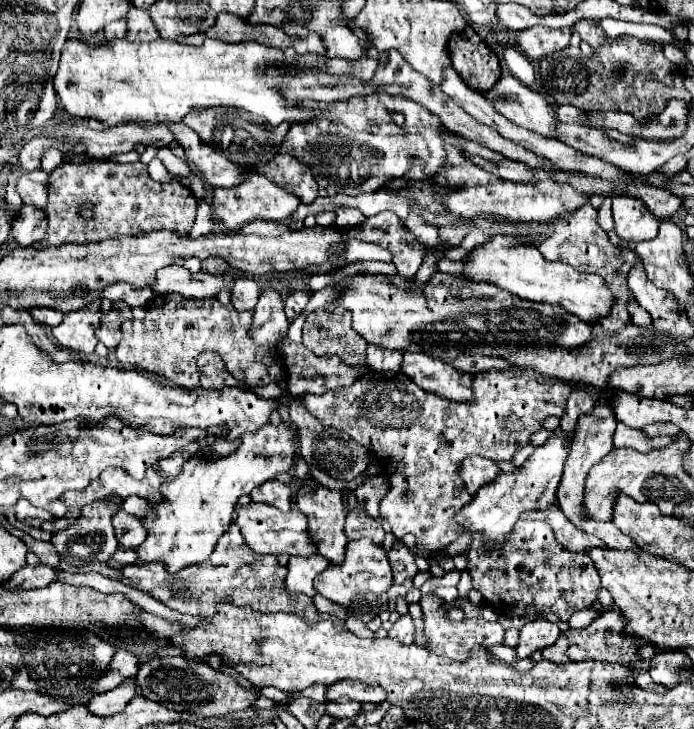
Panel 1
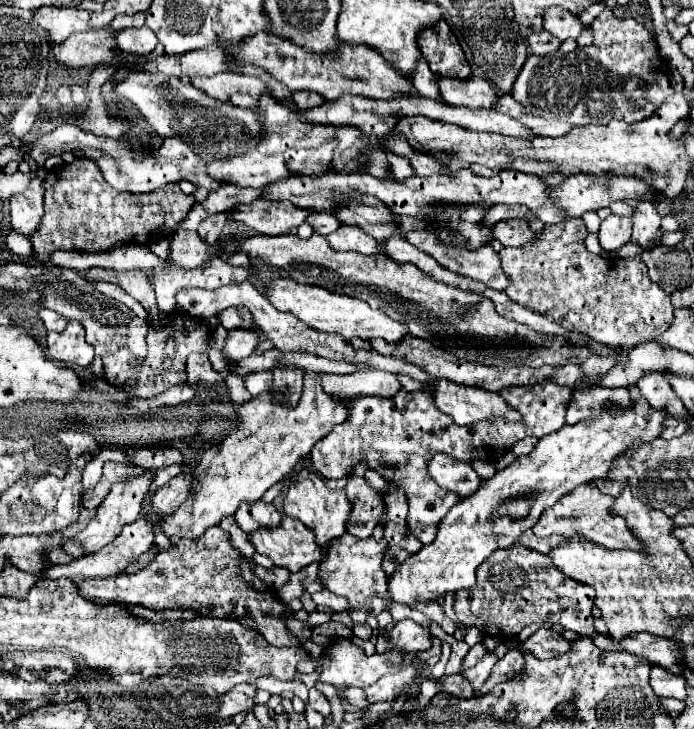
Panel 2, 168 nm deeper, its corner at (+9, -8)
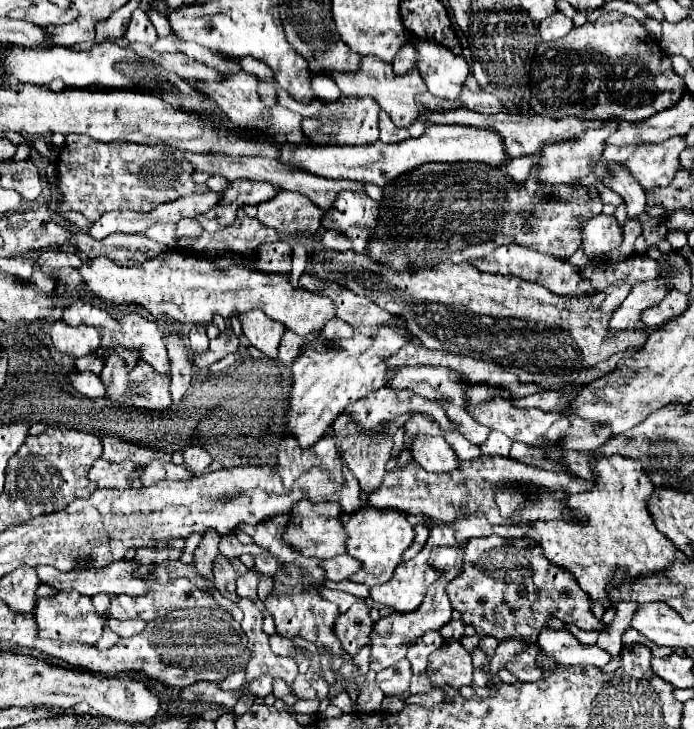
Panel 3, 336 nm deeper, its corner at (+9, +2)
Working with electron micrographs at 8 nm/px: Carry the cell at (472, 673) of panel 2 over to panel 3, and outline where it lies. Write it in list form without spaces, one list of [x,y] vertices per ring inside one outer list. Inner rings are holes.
[[[456,639],[450,641],[448,649],[434,651],[428,661],[428,675],[434,687],[450,683],[456,689],[460,689],[462,685],[470,685],[472,671],[474,671],[472,657],[466,651],[466,647]]]

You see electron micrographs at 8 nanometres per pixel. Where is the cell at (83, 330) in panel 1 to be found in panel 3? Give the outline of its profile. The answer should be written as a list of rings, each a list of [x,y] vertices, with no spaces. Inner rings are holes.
[[[58,321],[52,327],[52,343],[66,355],[84,357],[100,347],[100,335],[94,327],[68,327]]]

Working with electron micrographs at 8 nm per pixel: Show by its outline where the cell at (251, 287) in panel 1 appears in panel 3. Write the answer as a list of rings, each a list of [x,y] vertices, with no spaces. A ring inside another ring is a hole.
[[[250,309],[246,313],[240,313],[238,319],[240,319],[242,333],[246,335],[246,339],[264,355],[274,359],[278,355],[278,343],[286,327],[280,321],[266,317],[262,309]]]

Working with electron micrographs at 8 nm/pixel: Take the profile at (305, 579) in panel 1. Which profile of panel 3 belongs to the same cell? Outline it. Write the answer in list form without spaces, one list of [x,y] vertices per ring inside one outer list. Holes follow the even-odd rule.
[[[338,555],[330,561],[322,561],[322,569],[326,573],[328,581],[344,581],[352,573],[358,571],[358,561],[354,561],[350,555]]]

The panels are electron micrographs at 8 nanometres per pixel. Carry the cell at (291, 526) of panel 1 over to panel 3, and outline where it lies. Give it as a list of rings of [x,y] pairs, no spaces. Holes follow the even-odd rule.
[[[308,499],[298,501],[290,509],[290,523],[286,531],[282,533],[282,541],[292,547],[294,551],[302,553],[304,557],[318,557],[318,559],[330,559],[336,555],[346,553],[344,541],[346,533],[342,533],[342,523],[338,521],[340,517],[340,505],[338,503],[312,503]]]

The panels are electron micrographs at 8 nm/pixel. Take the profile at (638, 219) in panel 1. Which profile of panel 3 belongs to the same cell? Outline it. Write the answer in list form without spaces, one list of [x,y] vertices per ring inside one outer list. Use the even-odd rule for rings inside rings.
[[[596,215],[582,229],[582,245],[586,253],[610,253],[624,241],[622,227],[614,215]]]

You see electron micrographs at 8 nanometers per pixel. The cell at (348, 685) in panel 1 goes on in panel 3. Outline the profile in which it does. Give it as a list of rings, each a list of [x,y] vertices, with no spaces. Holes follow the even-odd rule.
[[[402,659],[396,665],[380,671],[376,675],[376,681],[378,681],[380,689],[384,691],[384,695],[400,695],[400,693],[406,693],[408,691],[410,677],[412,677],[410,661],[408,659]]]

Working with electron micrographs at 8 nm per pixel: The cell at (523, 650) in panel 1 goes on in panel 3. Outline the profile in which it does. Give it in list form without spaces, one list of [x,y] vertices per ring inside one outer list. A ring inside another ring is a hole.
[[[542,629],[538,637],[538,645],[556,659],[558,665],[596,665],[604,667],[612,659],[604,649],[596,645],[582,645],[576,637],[572,637],[566,629]]]

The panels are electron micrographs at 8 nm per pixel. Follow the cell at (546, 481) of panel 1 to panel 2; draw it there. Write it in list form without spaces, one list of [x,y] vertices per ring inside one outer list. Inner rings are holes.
[[[628,385],[630,395],[634,395],[632,407],[626,411],[602,411],[598,419],[578,421],[576,425],[564,425],[560,431],[546,435],[538,441],[532,453],[518,457],[504,471],[498,471],[492,479],[488,479],[470,499],[456,503],[446,519],[438,525],[438,533],[434,543],[422,547],[418,553],[410,555],[388,581],[390,599],[402,605],[414,603],[430,603],[442,599],[446,593],[456,593],[460,589],[470,589],[476,583],[476,567],[496,549],[514,545],[516,537],[532,529],[538,521],[538,515],[556,503],[562,495],[568,495],[578,485],[594,483],[596,479],[606,479],[610,471],[610,463],[626,451],[634,439],[650,441],[662,435],[664,431],[664,409],[654,409],[642,395],[636,385]],[[536,493],[536,505],[528,519],[510,523],[510,517],[498,515],[498,505],[508,497]]]

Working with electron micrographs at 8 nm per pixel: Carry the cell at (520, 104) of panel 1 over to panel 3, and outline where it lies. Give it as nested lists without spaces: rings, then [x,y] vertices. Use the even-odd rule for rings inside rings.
[[[410,37],[410,43],[414,43],[418,49],[418,71],[428,91],[440,99],[456,99],[464,89],[466,77],[470,75],[470,67],[464,57],[454,57],[454,53],[446,53],[446,49],[442,49],[442,45],[434,45],[434,41],[414,41],[414,37]]]

